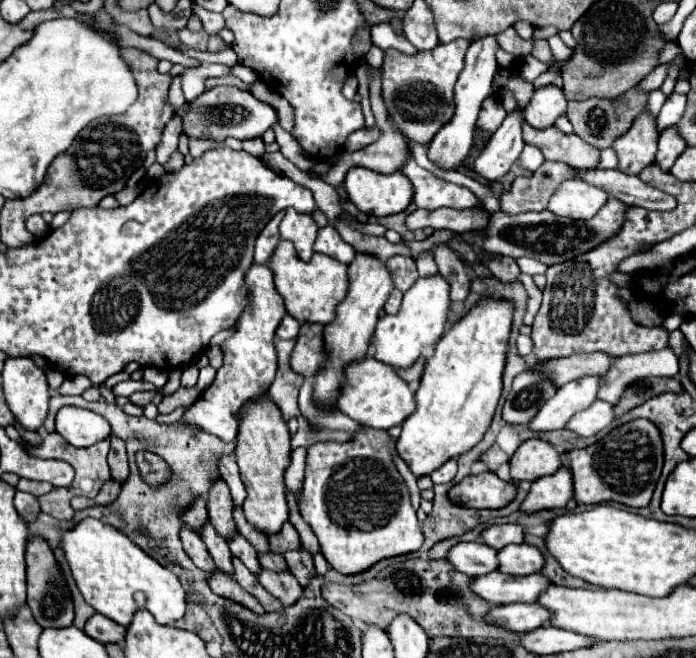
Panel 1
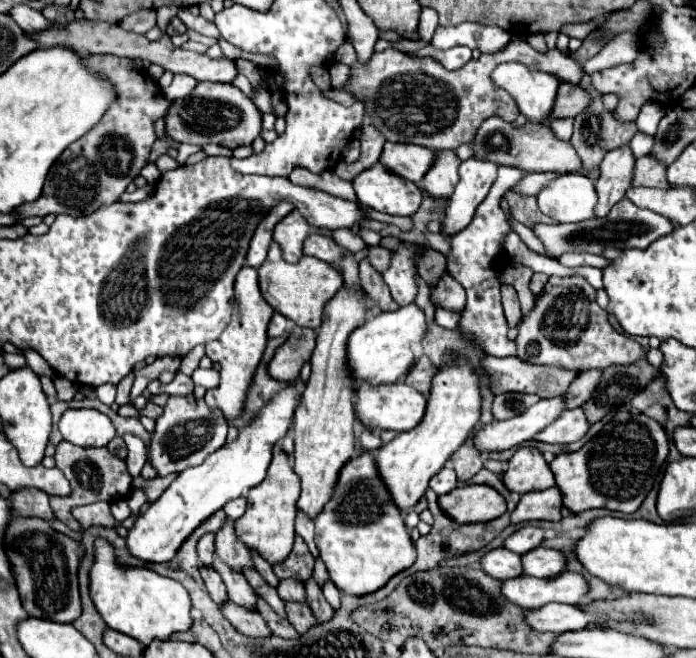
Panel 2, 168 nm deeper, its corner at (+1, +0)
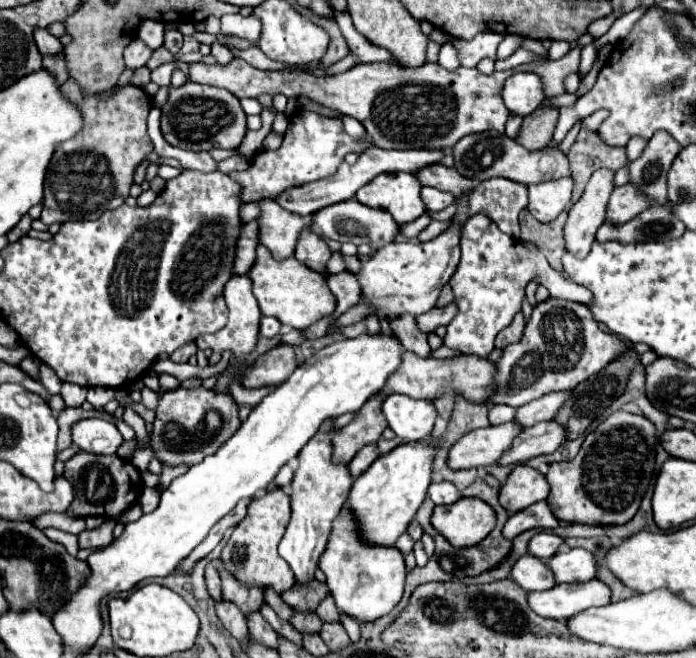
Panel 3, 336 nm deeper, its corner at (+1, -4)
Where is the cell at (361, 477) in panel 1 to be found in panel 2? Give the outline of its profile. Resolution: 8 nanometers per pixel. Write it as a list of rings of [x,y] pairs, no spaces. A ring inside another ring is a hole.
[[[368,451],[346,461],[342,473],[338,473],[334,495],[314,517],[314,525],[320,557],[326,563],[330,579],[344,593],[372,593],[416,561],[416,545],[410,539],[410,529],[404,525],[404,515],[392,501],[376,469],[376,459]]]

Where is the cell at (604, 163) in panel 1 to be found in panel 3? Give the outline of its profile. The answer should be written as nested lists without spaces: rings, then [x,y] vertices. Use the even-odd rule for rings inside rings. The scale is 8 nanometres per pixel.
[[[488,179],[474,187],[470,193],[470,217],[484,213],[500,231],[510,237],[520,237],[518,213],[526,207],[528,191],[524,185],[510,179]]]

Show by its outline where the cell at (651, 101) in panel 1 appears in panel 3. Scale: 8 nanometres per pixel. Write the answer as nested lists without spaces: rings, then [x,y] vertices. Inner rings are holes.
[[[632,139],[632,141],[628,143],[628,147],[626,147],[628,161],[634,161],[634,159],[644,151],[644,147],[646,147],[646,141],[642,141],[642,139]]]

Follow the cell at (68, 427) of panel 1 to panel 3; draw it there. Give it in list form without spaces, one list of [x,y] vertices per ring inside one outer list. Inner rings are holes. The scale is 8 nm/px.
[[[100,417],[78,421],[72,427],[72,441],[82,451],[96,455],[114,455],[118,447],[124,443],[116,425]]]

